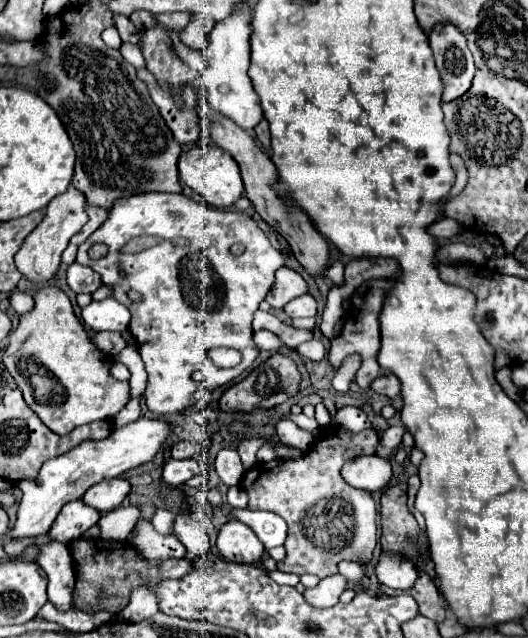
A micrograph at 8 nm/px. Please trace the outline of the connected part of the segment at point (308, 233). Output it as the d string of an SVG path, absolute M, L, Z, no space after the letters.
M200 89L200 117L202 117L202 127L206 131L206 135L216 141L218 147L222 147L224 151L228 151L232 155L232 159L238 163L240 167L240 175L244 181L244 189L246 189L246 197L252 201L256 213L268 223L272 225L292 247L296 259L300 261L300 265L312 275L312 277L326 277L326 269L330 265L330 249L328 243L322 239L322 235L312 227L312 223L308 221L308 217L298 211L298 209L288 209L284 205L282 199L276 197L276 193L272 191L270 183L276 179L276 167L272 163L272 159L264 153L264 149L256 143L254 137L250 137L242 127L238 127L234 121L230 121L228 117L222 117L220 113L212 111L208 101L206 101L206 91Z

